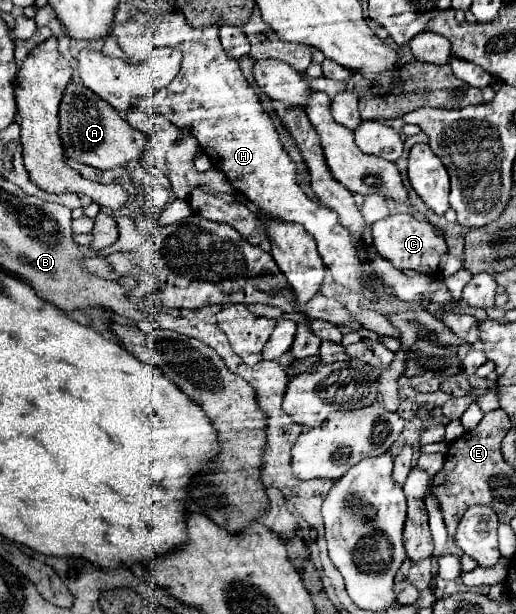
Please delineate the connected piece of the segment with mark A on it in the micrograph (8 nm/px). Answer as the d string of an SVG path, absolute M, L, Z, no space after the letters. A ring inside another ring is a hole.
M75 82L67 84L61 98L59 136L67 158L99 170L127 166L129 162L141 162L147 150L147 136L143 132L131 128L119 116L119 112L111 108L111 104L95 96L95 92L91 92L83 84L75 84Z

